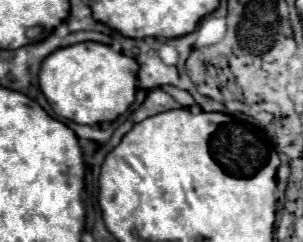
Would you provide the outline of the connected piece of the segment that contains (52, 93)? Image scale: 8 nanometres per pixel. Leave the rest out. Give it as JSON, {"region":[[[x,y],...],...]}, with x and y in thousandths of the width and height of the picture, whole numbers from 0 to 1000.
{"region":[[[264,174],[218,198],[191,198],[172,215],[132,281],[132,372],[152,397],[158,430],[185,463],[185,479],[218,488],[251,512],[323,512],[323,504],[370,504],[396,471],[422,455],[422,438],[442,421],[449,388],[449,306],[455,306],[455,256],[442,240],[422,240],[396,215],[376,215],[350,182],[323,174]]]}

